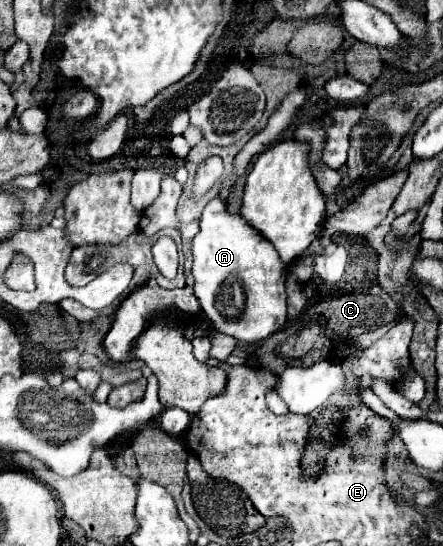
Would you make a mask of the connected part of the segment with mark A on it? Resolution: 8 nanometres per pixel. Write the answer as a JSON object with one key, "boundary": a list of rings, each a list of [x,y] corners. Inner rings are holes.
{"boundary":[[[214,198],[206,204],[200,218],[200,232],[192,240],[194,254],[194,296],[214,330],[238,342],[254,344],[286,324],[286,266],[266,238],[260,238],[242,216],[228,214],[226,204]]]}

